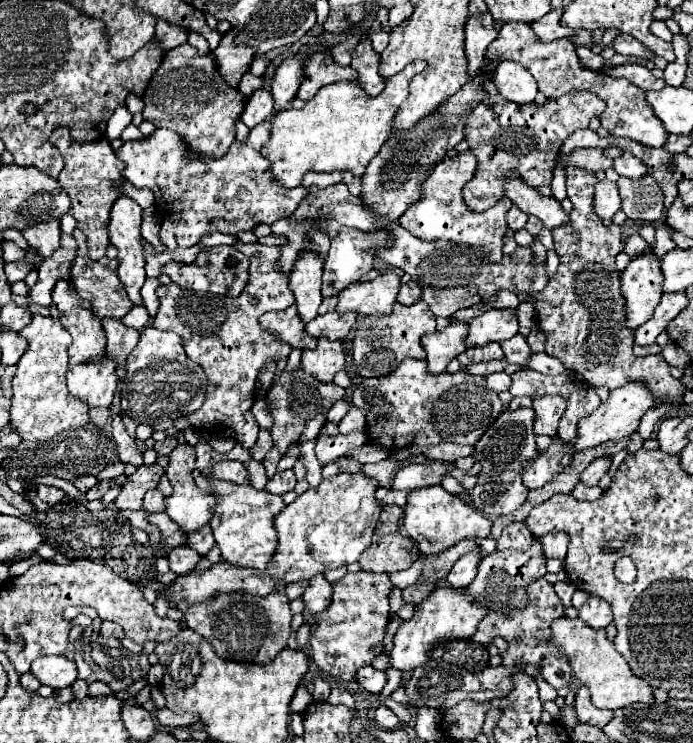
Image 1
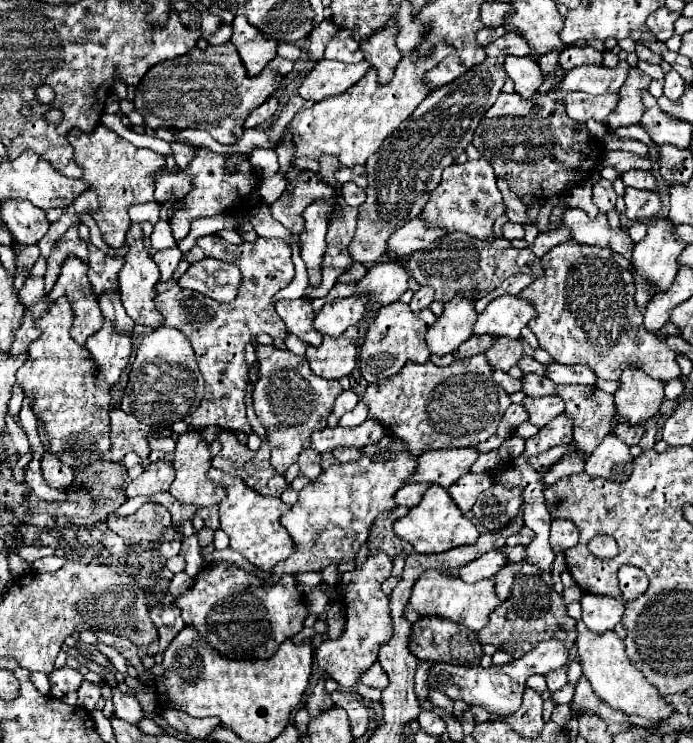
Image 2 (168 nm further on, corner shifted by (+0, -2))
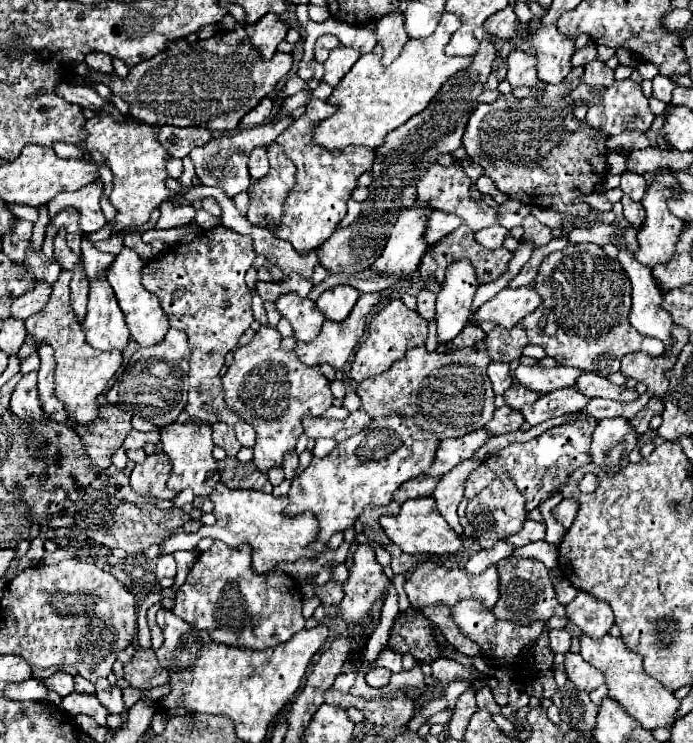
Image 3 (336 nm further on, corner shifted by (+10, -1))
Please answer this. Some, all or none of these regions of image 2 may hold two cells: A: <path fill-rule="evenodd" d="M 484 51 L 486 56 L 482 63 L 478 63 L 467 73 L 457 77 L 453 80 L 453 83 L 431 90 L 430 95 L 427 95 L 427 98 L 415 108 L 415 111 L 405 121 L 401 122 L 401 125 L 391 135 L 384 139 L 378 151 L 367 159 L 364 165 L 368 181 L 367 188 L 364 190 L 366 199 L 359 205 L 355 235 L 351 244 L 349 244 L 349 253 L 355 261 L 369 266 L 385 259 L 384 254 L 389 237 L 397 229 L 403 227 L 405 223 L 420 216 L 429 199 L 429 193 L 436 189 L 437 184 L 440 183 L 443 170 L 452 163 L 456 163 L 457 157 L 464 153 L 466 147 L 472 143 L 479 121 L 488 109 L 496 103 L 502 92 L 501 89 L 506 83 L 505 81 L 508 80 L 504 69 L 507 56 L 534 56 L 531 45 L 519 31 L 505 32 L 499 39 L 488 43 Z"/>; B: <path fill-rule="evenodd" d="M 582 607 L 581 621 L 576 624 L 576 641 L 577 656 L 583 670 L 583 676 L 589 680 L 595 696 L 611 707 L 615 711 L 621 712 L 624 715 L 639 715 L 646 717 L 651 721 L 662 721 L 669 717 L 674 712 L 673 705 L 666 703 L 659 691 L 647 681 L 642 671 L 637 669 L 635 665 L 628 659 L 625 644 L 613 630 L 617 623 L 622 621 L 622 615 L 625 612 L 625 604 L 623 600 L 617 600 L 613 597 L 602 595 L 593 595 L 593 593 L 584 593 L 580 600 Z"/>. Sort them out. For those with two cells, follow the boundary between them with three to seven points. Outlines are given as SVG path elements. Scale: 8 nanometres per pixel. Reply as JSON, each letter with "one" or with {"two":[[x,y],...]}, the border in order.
{"A":"one","B":{"two":[[581,621],[596,633],[612,630]]}}

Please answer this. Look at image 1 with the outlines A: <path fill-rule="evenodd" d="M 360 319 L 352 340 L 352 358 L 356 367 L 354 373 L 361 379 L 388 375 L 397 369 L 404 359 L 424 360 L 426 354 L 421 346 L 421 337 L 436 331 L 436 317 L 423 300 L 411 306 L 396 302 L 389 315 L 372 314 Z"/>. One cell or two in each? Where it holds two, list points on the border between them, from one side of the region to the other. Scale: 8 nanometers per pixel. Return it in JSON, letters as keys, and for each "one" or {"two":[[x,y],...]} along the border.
{"A":"one"}

